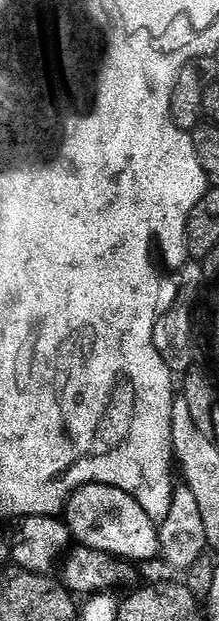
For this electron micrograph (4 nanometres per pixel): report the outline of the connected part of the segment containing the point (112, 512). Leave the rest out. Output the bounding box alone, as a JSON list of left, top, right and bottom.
[64,485,159,563]

